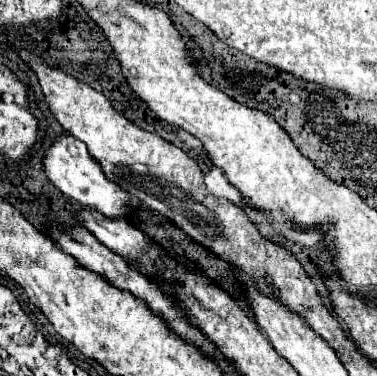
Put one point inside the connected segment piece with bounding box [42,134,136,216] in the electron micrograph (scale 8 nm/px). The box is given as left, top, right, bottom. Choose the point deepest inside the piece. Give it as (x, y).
(67, 164)

